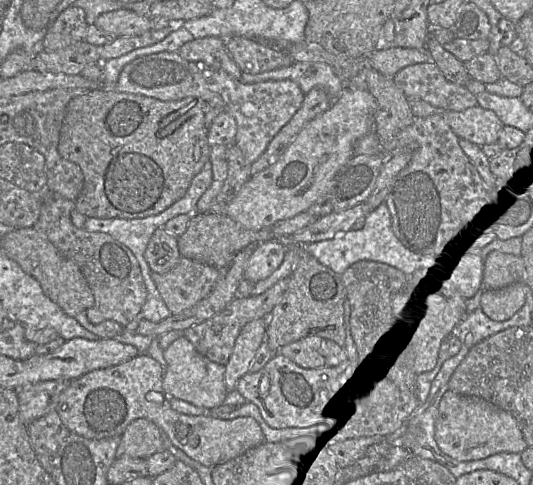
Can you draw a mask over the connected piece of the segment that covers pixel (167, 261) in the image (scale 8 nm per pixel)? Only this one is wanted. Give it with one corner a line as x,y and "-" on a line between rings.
164,228
157,229
150,238
144,259
152,272
165,274
180,260
177,237

